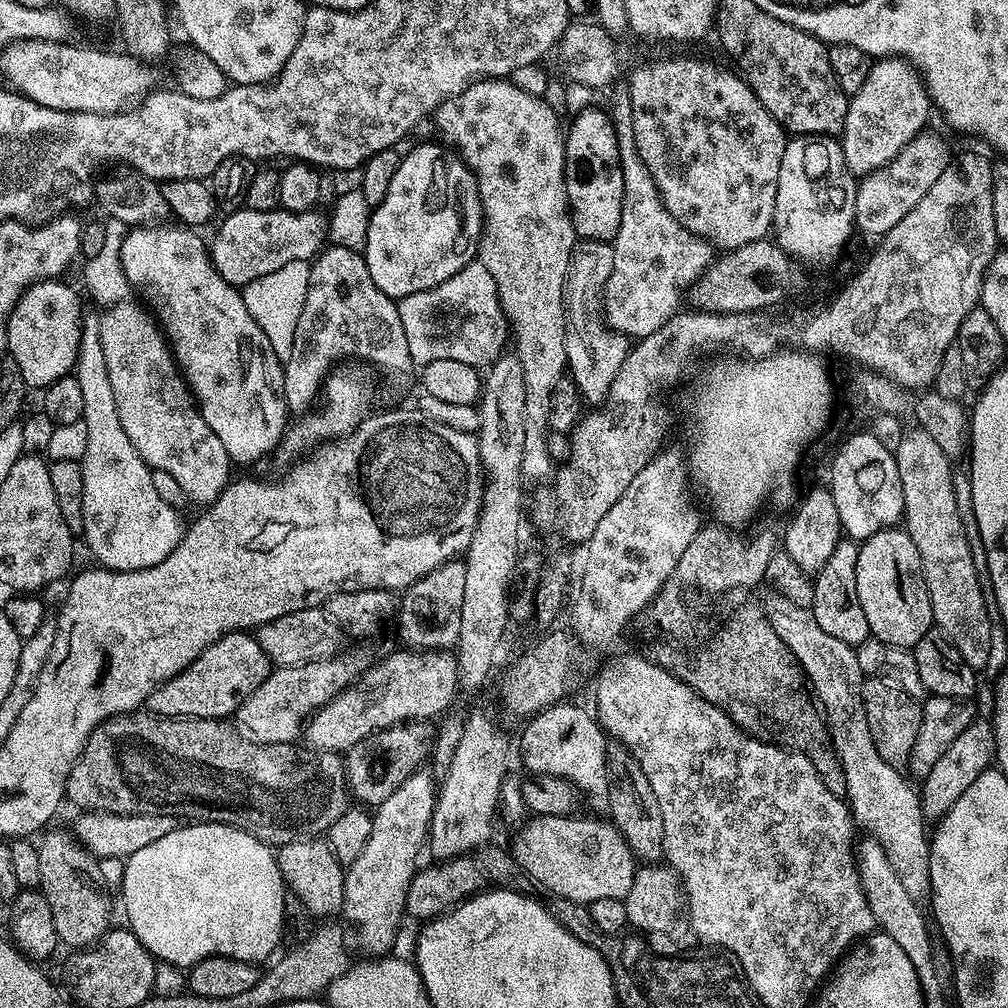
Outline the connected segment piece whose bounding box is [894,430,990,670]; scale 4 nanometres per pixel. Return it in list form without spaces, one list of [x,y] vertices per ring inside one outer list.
[[[919,430],[913,432],[912,440],[911,436],[900,440],[894,450],[898,478],[902,478],[902,524],[914,546],[918,546],[935,627],[972,669],[983,670],[989,657],[989,615],[983,604],[982,589],[967,541],[970,532],[964,529],[956,494],[952,490],[952,474],[948,470],[950,460],[934,438]]]

